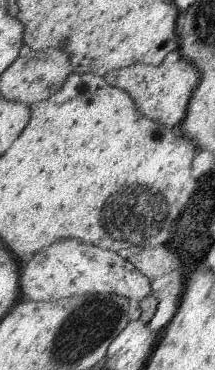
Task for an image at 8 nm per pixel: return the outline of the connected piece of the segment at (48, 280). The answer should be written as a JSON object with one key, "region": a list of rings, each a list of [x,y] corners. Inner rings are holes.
{"region":[[[72,238],[57,241],[52,247],[38,252],[26,264],[22,275],[22,291],[26,299],[37,302],[60,301],[64,298],[85,296],[86,293],[112,293],[139,301],[151,294],[150,282],[149,277],[130,265],[128,261],[124,261],[121,255],[116,255],[116,252],[104,251],[100,246]]]}

